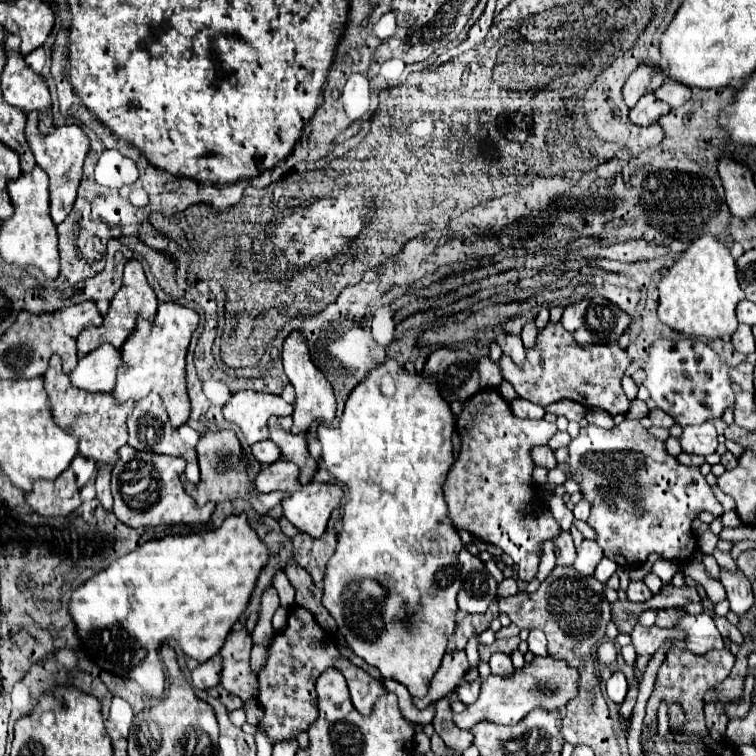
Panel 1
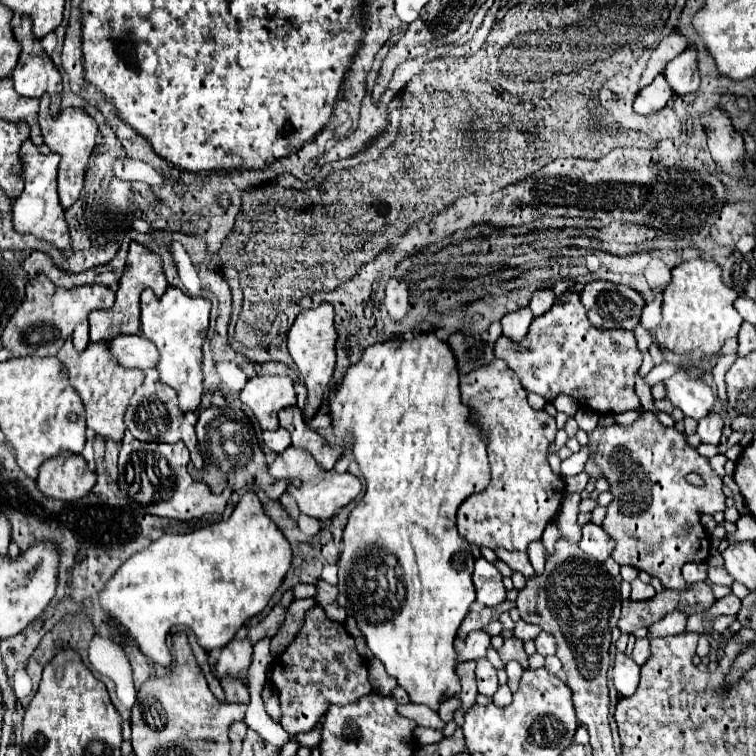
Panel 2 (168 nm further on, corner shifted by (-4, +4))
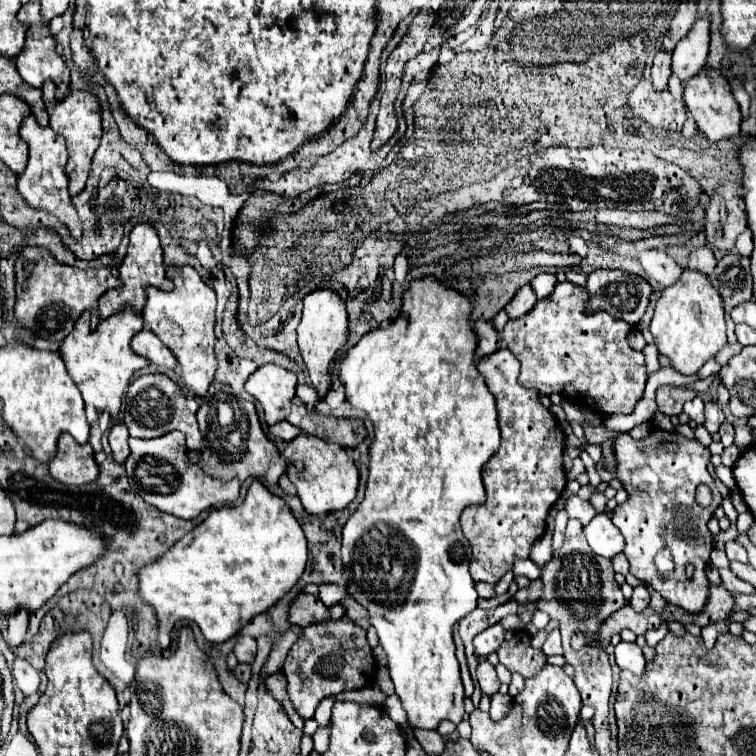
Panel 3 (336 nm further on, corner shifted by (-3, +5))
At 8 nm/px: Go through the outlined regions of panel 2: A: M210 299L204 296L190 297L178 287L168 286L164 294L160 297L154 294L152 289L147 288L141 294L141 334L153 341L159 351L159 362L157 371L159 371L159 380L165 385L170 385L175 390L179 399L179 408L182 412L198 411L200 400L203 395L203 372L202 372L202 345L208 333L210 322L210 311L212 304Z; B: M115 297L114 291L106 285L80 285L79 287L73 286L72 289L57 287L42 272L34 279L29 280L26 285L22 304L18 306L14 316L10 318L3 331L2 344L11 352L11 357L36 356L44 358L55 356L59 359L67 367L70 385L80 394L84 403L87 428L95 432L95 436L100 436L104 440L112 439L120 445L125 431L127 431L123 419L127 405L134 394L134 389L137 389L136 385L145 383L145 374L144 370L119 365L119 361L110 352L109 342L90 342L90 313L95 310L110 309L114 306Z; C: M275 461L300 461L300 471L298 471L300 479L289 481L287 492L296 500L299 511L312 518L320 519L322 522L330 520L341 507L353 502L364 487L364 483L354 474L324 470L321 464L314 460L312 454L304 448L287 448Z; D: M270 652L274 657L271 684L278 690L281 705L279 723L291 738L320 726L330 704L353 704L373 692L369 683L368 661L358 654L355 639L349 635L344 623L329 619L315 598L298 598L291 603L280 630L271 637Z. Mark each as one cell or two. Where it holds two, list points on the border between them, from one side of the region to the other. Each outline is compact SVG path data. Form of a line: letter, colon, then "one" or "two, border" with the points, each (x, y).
A: one
B: two, border (90, 343), (81, 350), (78, 350), (72, 344), (72, 339), (69, 336), (55, 356)
C: one
D: two, border (317, 606), (313, 606), (304, 614), (303, 623), (297, 634), (285, 649), (274, 658)

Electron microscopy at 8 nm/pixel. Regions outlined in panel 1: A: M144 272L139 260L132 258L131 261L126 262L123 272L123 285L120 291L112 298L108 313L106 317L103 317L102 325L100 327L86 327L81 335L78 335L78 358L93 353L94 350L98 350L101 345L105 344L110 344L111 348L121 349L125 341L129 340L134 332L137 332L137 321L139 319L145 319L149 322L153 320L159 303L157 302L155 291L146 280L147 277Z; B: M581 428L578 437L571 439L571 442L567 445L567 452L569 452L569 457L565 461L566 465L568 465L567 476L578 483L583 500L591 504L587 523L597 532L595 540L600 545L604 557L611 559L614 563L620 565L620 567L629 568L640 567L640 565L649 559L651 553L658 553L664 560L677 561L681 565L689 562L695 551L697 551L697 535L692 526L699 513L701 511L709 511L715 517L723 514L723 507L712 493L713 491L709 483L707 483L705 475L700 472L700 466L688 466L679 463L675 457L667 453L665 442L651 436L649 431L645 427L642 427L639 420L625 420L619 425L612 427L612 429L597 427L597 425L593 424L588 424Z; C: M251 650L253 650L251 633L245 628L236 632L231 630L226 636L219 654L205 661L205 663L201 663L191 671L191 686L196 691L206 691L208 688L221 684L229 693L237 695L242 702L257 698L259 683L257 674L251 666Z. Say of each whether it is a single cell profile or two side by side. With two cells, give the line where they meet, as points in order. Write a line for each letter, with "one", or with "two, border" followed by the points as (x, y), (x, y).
A: one
B: one
C: two, border (219, 653), (221, 656), (220, 683)

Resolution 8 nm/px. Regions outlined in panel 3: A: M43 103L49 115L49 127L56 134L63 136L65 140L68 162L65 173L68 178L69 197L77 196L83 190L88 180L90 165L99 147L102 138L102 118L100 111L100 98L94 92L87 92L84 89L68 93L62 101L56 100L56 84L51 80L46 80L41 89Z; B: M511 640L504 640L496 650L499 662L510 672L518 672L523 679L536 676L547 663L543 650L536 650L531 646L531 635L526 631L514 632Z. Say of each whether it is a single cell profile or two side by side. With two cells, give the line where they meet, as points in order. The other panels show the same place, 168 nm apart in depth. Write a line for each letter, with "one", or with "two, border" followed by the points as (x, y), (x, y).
A: one
B: one

